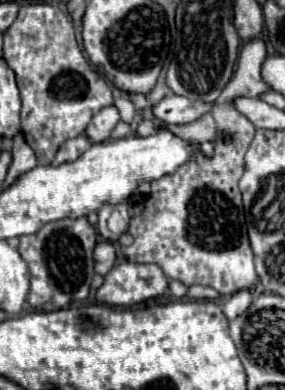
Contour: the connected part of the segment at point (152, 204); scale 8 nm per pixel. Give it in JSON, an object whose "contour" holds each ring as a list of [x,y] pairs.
{"contour":[[[252,39],[242,47],[238,67],[230,83],[224,87],[216,103],[204,113],[200,119],[188,125],[160,125],[190,145],[198,147],[204,141],[214,141],[214,155],[204,157],[202,153],[194,153],[184,165],[180,165],[172,175],[164,175],[156,181],[150,181],[150,195],[142,203],[142,211],[130,219],[130,235],[134,237],[132,245],[122,247],[122,253],[132,263],[156,263],[168,279],[182,281],[184,285],[204,285],[216,289],[220,295],[232,295],[236,291],[248,289],[256,283],[258,275],[254,271],[254,255],[248,243],[246,223],[244,223],[244,207],[238,191],[238,179],[244,171],[244,153],[254,139],[254,125],[234,107],[236,97],[258,97],[268,91],[268,85],[262,81],[262,63],[266,57],[266,43],[262,39]]]}

